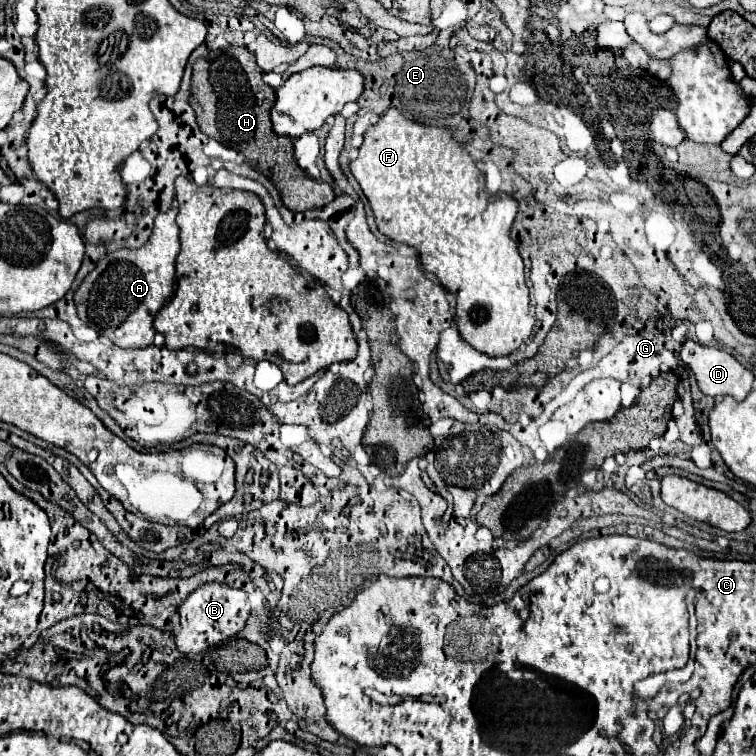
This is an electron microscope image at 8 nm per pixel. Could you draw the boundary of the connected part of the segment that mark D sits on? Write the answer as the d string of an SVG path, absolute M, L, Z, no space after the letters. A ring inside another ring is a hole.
M688 340L682 344L680 358L686 366L692 368L700 390L708 396L734 396L736 400L744 400L748 396L748 392L752 390L752 382L754 382L752 372L746 370L732 354L728 354L724 350L718 350L714 346L700 346L694 340Z

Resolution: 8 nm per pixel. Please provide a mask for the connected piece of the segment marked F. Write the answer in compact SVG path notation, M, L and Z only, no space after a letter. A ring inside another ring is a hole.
M388 108L364 134L364 144L358 158L350 162L350 170L374 210L378 230L390 240L416 248L422 266L456 294L456 326L472 348L488 356L508 356L530 338L536 320L530 316L524 262L518 244L510 236L518 202L504 192L486 192L484 176L478 172L474 158L462 148L462 142L454 138L450 128L426 126L406 118L396 108Z

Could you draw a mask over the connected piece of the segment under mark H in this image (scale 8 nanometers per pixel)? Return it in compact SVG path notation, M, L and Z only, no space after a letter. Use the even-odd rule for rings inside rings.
M228 46L218 52L218 58L216 52L206 58L198 58L194 62L190 98L198 126L206 136L242 152L254 170L260 170L276 184L290 210L304 212L310 208L322 208L336 198L334 190L330 184L310 178L294 160L292 140L274 132L270 120L274 90L262 80L262 74L262 68L256 64L248 48Z

